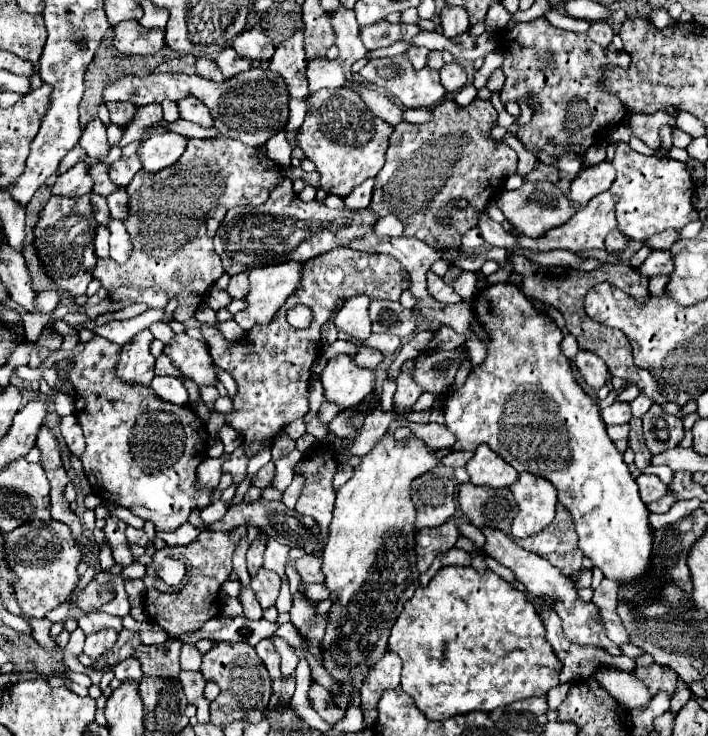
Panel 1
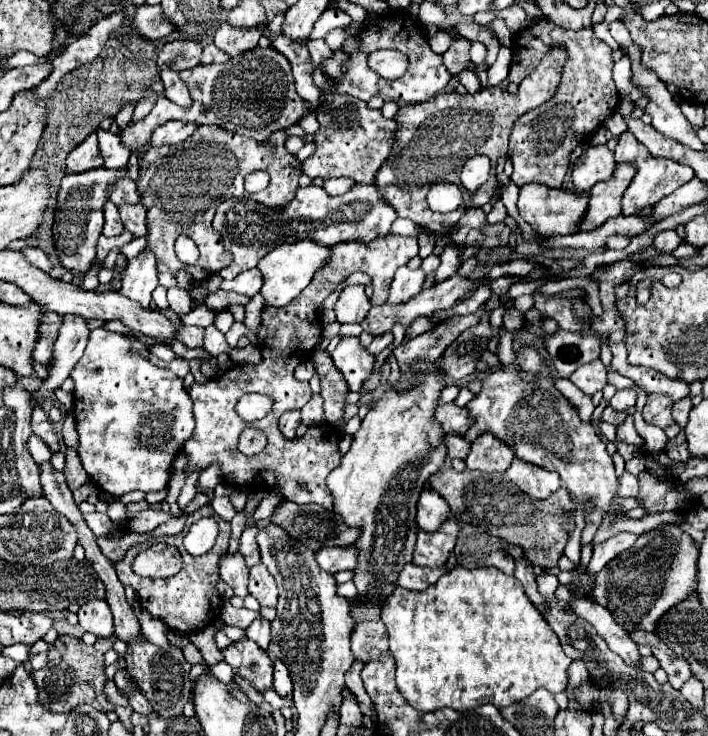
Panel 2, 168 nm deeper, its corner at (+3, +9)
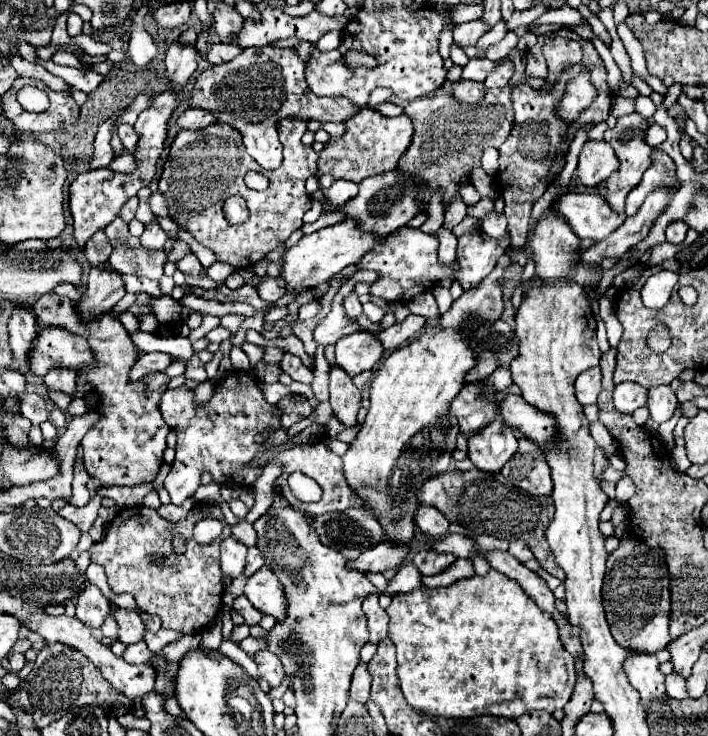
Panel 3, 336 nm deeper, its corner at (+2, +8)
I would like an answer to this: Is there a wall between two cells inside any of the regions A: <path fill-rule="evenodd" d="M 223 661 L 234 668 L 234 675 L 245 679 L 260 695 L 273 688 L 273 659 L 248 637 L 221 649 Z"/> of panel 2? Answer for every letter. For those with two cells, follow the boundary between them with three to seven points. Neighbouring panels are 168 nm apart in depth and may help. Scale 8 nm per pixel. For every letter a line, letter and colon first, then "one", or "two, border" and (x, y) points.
A: one

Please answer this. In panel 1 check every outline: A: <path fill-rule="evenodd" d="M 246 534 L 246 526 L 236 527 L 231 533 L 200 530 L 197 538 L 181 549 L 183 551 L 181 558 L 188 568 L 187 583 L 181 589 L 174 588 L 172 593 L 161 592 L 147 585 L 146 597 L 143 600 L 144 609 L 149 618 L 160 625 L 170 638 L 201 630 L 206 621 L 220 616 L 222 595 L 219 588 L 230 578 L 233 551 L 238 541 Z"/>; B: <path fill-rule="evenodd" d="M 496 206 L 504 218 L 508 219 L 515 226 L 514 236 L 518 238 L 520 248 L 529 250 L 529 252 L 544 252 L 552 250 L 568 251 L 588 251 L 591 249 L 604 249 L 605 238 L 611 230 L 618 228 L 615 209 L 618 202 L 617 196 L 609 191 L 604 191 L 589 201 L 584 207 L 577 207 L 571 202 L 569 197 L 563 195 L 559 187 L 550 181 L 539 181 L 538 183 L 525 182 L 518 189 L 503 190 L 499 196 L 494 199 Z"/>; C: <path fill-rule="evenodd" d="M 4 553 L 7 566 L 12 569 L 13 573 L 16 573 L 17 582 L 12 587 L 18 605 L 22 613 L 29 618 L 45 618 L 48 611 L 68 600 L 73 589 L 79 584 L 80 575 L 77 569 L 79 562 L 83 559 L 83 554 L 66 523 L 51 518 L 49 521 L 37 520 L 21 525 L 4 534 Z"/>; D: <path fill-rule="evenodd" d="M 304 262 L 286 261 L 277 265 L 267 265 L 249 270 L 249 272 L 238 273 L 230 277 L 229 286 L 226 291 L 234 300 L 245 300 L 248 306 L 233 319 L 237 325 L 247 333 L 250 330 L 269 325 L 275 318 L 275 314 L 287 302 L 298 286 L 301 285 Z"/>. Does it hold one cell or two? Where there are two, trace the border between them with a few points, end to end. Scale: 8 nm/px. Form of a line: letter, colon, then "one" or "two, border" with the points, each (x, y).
A: one
B: two, border (578, 207), (564, 223), (551, 228), (543, 236), (531, 237), (518, 231), (516, 232)
C: one
D: two, border (248, 272), (249, 289), (244, 299)

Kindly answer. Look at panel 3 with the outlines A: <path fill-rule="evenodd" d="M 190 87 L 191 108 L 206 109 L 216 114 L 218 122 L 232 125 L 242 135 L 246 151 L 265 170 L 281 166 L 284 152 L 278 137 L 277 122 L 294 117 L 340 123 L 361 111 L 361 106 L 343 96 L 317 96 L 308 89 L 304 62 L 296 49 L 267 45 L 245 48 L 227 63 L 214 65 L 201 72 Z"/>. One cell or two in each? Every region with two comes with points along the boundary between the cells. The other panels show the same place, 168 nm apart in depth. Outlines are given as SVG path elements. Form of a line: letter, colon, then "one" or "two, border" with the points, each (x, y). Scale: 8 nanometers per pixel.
A: one

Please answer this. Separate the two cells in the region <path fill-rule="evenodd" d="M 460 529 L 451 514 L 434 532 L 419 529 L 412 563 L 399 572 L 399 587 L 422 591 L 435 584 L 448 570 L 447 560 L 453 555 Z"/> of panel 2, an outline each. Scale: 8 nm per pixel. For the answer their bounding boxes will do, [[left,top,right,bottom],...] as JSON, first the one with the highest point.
[[412,514,460,568],[397,563,447,590]]

